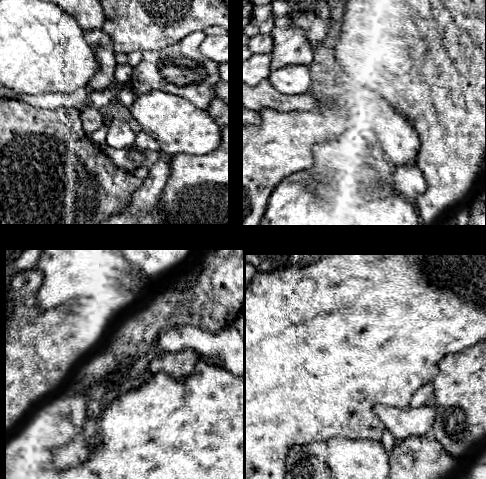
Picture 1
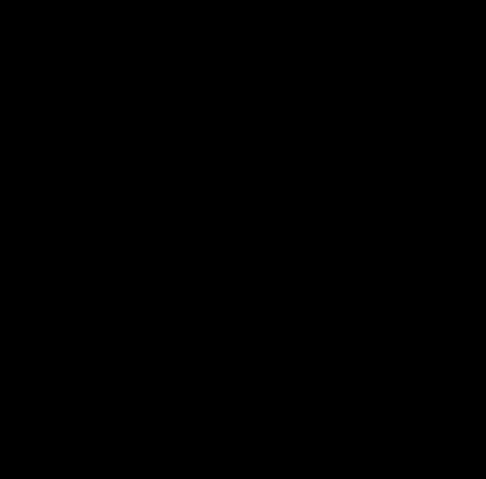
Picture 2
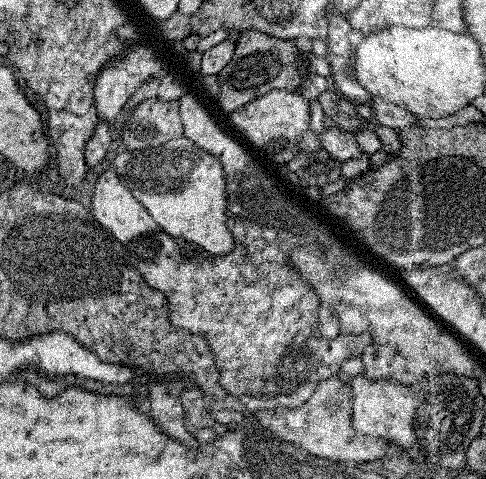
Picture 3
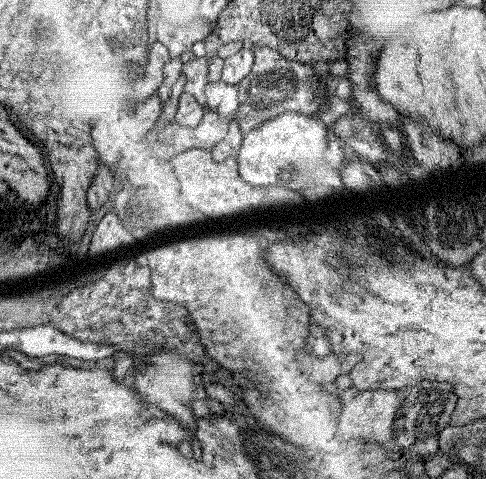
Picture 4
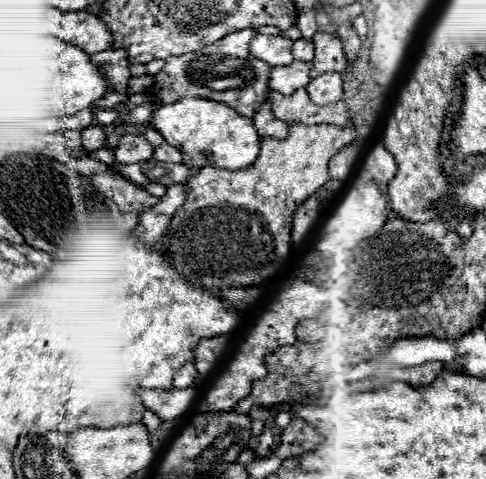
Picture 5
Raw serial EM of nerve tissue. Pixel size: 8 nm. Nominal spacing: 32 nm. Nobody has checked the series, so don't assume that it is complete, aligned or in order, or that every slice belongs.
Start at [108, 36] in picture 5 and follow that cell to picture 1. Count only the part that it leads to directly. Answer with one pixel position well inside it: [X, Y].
[87, 9]

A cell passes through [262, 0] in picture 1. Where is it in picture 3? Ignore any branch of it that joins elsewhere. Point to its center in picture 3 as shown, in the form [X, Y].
[189, 3]

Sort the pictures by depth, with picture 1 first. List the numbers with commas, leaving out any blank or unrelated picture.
1, 5, 4, 3

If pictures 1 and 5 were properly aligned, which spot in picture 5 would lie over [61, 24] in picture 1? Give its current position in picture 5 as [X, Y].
[62, 55]

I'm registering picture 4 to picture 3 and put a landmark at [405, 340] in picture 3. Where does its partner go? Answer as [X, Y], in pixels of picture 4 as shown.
[395, 355]

